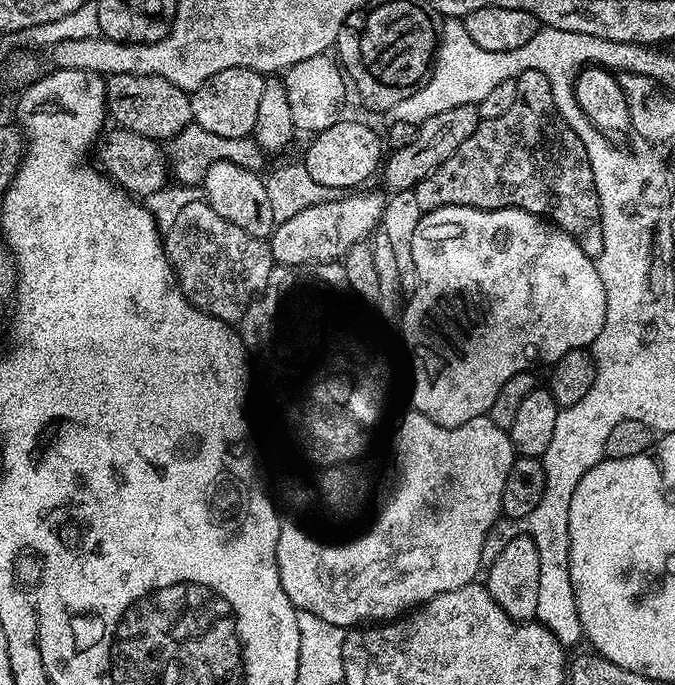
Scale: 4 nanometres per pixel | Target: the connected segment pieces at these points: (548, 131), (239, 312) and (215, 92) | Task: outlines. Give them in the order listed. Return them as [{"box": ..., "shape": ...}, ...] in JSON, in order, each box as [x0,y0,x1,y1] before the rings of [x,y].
[{"box":[414,70,604,261],"shape":[[[526,70],[516,77],[515,82],[518,86],[518,98],[514,98],[514,106],[510,106],[510,110],[506,110],[506,114],[502,114],[502,118],[481,120],[478,130],[474,130],[474,134],[470,134],[470,138],[466,138],[466,142],[462,142],[462,146],[458,146],[458,150],[454,150],[454,154],[450,154],[450,158],[446,158],[446,162],[442,162],[442,166],[438,166],[438,170],[434,170],[426,178],[419,180],[414,189],[414,195],[416,195],[414,202],[420,207],[421,213],[433,212],[446,206],[466,206],[467,208],[483,208],[485,210],[490,208],[521,208],[527,212],[532,212],[535,216],[547,218],[562,231],[570,233],[574,242],[578,242],[578,246],[582,246],[582,254],[586,254],[591,260],[596,261],[604,249],[602,210],[598,202],[594,170],[590,170],[590,158],[586,154],[586,146],[582,146],[578,134],[574,134],[572,127],[562,118],[562,114],[554,102],[550,78],[546,78],[546,74],[542,74],[542,70]]]},{"box":[163,199,274,321],"shape":[[[203,199],[188,200],[163,233],[164,253],[176,273],[176,283],[195,308],[219,320],[239,321],[254,297],[263,292],[274,267],[269,241],[246,234],[226,222]]]},{"box":[191,68,265,138],"shape":[[[249,68],[218,70],[202,86],[191,93],[192,118],[202,130],[218,134],[218,138],[251,137],[254,122],[258,122],[258,105],[262,98],[265,77]]]}]

